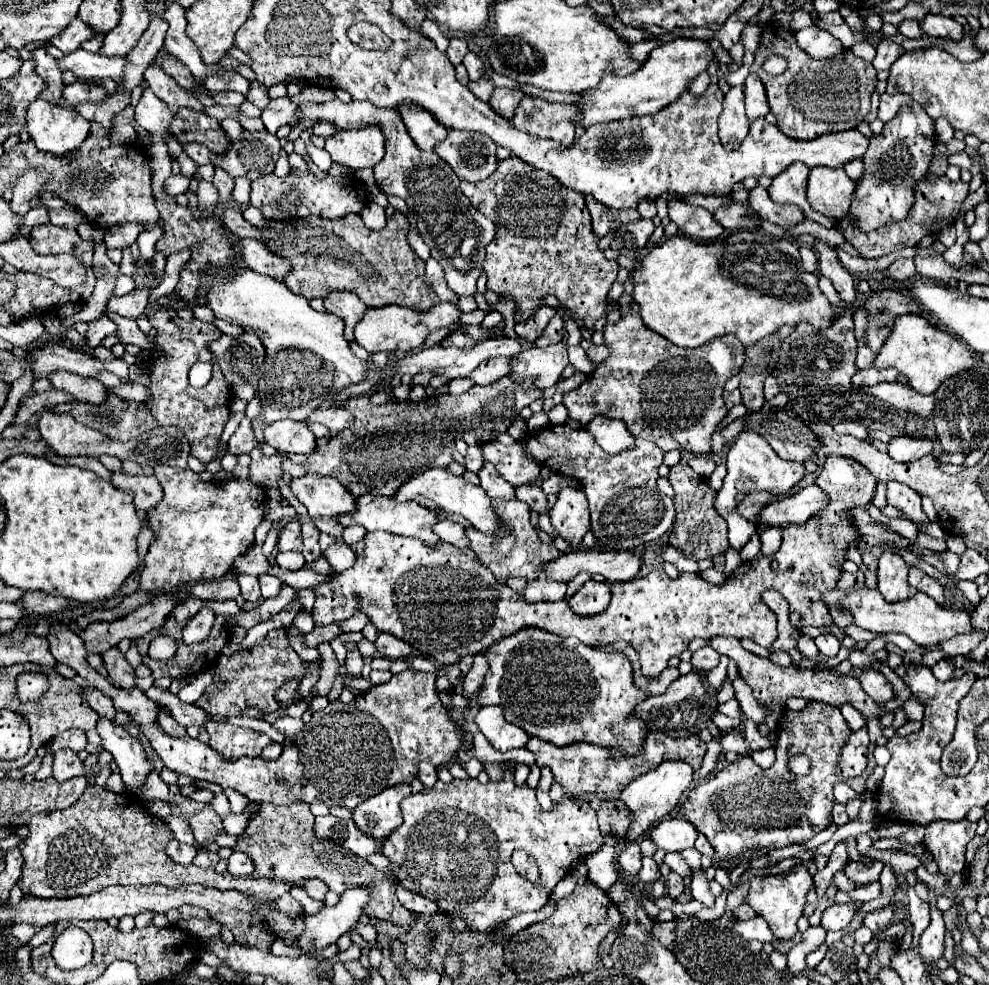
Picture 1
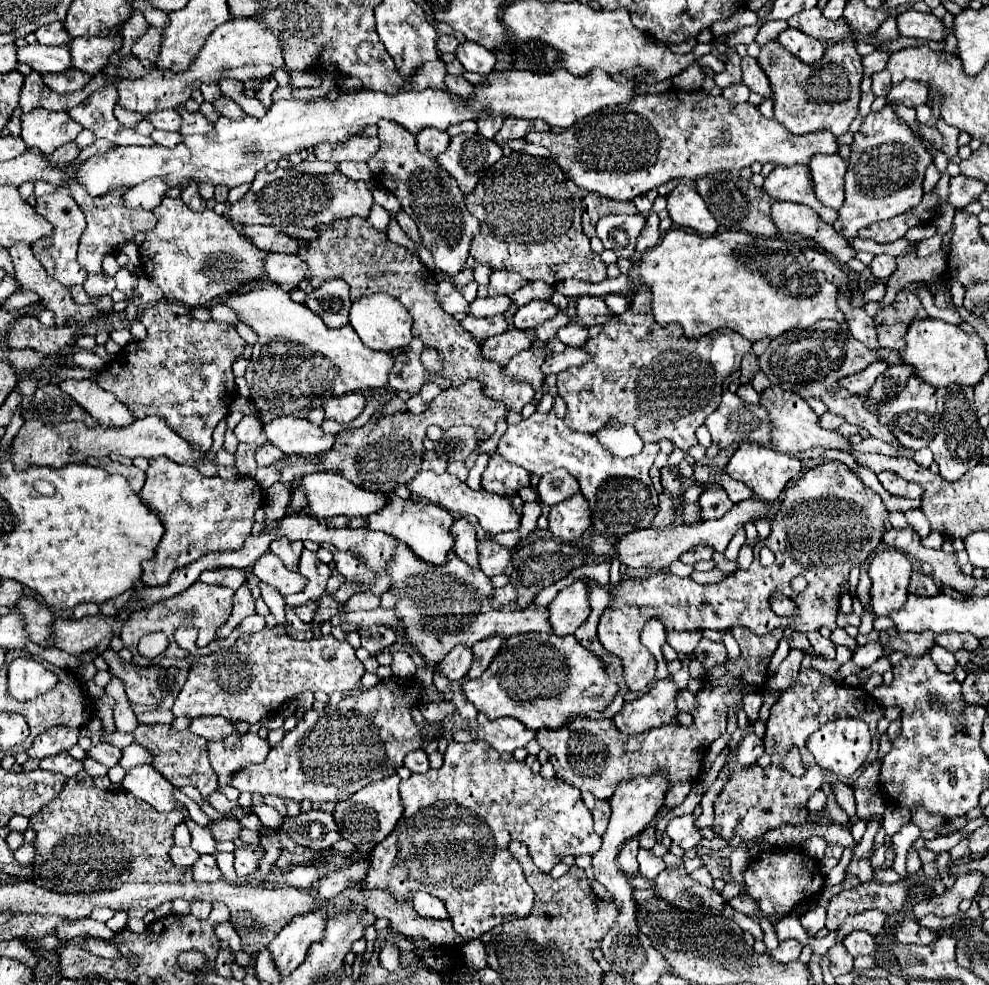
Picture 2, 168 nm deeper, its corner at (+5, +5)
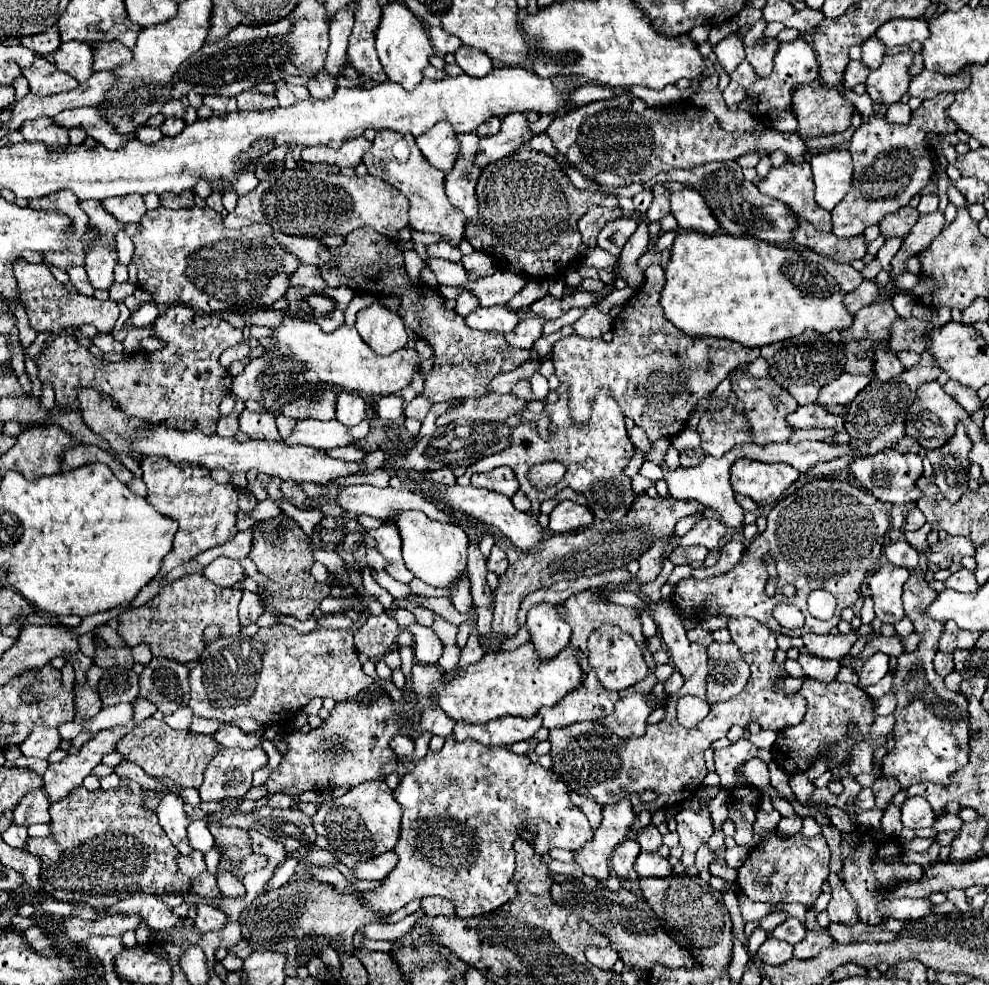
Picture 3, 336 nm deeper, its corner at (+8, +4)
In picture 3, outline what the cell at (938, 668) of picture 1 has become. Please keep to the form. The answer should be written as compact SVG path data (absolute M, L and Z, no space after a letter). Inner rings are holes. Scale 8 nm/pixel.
M936 653L934 657L934 669L940 677L946 677L948 673L954 671L954 661L952 661L952 653Z

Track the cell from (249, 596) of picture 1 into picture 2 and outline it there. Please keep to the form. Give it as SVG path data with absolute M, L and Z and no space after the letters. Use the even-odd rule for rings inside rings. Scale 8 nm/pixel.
M245 582L233 596L233 612L231 612L231 616L226 622L226 628L222 628L219 637L222 639L227 638L233 628L240 624L243 618L247 618L251 614L255 614L255 602L253 602L249 584Z

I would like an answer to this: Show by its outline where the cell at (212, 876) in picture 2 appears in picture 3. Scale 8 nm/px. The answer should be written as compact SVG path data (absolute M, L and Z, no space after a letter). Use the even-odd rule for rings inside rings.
M204 873L204 875L200 875L200 879L192 881L192 891L202 897L208 897L208 899L216 899L222 895L216 885L216 875L212 875L212 873Z

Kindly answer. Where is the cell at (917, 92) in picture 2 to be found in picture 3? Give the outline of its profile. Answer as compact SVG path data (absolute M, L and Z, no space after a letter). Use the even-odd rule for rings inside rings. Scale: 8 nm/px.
M970 65L962 67L954 75L940 75L932 71L922 71L910 81L910 95L918 99L932 99L944 91L962 91L970 85Z

